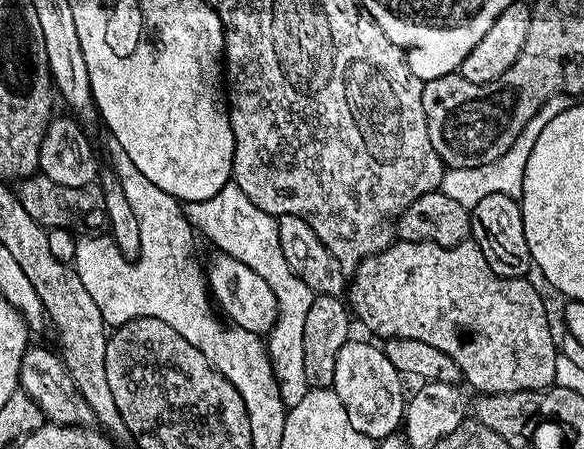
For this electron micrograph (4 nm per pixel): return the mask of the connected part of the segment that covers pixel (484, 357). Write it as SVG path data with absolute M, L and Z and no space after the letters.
M472 238L465 240L462 244L456 244L448 248L431 242L407 242L398 239L396 242L384 248L382 252L369 256L361 261L357 271L352 273L347 284L347 300L351 305L351 312L354 317L361 319L361 324L369 332L374 332L380 338L397 337L399 339L415 339L420 342L427 342L435 346L444 354L450 355L458 363L459 370L464 376L464 383L469 383L474 388L474 393L488 394L491 392L538 392L541 388L548 388L553 384L555 378L555 358L559 355L559 344L553 340L553 328L549 325L549 312L545 309L545 300L529 285L530 281L515 276L497 276L495 270L483 258L483 250Z

